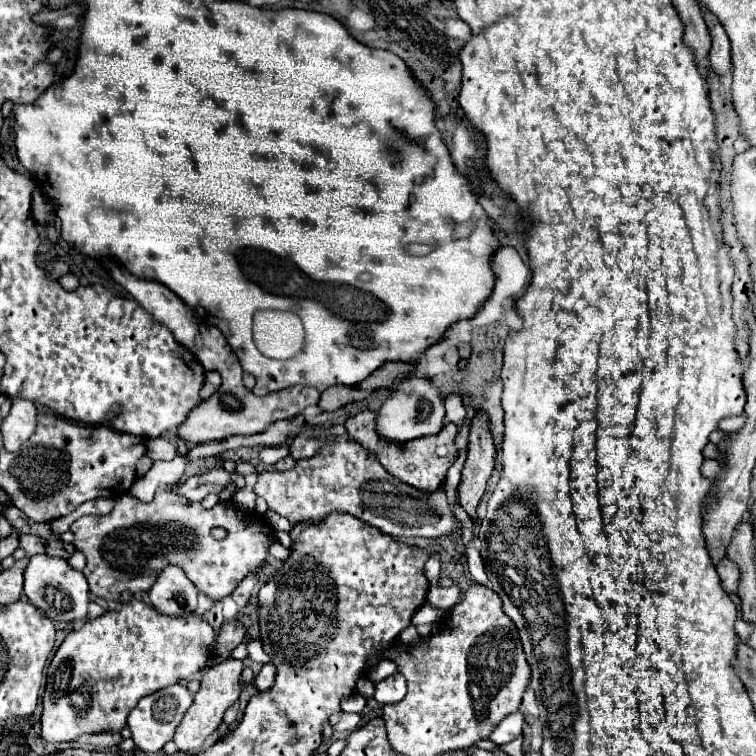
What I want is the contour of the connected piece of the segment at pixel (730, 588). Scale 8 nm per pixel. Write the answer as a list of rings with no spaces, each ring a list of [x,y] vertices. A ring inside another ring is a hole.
[[[723,558],[721,564],[717,566],[717,574],[721,578],[723,590],[727,590],[727,594],[737,594],[737,586],[739,586],[739,566],[735,566],[729,558]]]

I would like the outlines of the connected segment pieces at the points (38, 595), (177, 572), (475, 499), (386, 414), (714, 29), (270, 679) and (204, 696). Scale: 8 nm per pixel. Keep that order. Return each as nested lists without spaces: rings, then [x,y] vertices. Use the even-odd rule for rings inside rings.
[[[37,554],[31,558],[27,570],[25,570],[25,596],[33,606],[43,610],[47,618],[55,622],[75,622],[87,618],[87,606],[89,606],[89,586],[87,578],[69,568],[67,560],[53,558],[47,554]]]
[[[167,566],[149,592],[155,610],[167,616],[183,616],[197,610],[197,588],[179,566]]]
[[[481,412],[471,422],[467,460],[461,470],[457,486],[457,500],[471,520],[477,518],[475,510],[485,492],[485,484],[495,468],[495,446],[487,426],[487,416]]]
[[[411,378],[397,386],[397,390],[389,392],[389,398],[377,412],[377,434],[389,442],[409,442],[415,438],[439,434],[445,418],[443,400],[437,388],[431,386],[427,378]]]
[[[705,8],[705,22],[707,22],[707,28],[709,28],[711,38],[713,38],[713,48],[709,52],[709,62],[711,62],[711,68],[717,74],[723,76],[731,68],[731,46],[729,46],[729,38],[725,34],[719,18],[715,18],[707,8]]]
[[[265,664],[261,668],[261,672],[259,672],[259,676],[255,678],[257,690],[269,690],[273,686],[273,682],[275,682],[275,674],[277,674],[275,664]]]
[[[223,660],[223,662],[215,664],[215,666],[211,666],[211,668],[203,674],[203,678],[201,678],[201,688],[199,688],[199,692],[195,694],[195,700],[193,700],[191,708],[187,710],[187,714],[183,716],[181,724],[179,724],[177,730],[175,730],[173,742],[177,744],[179,752],[187,755],[199,753],[202,749],[201,746],[203,746],[203,742],[205,742],[205,738],[219,728],[219,724],[223,722],[225,710],[227,710],[233,702],[237,702],[237,698],[239,698],[239,694],[241,694],[241,684],[239,684],[239,682],[241,682],[241,670],[243,670],[243,662],[241,662],[241,660]]]

